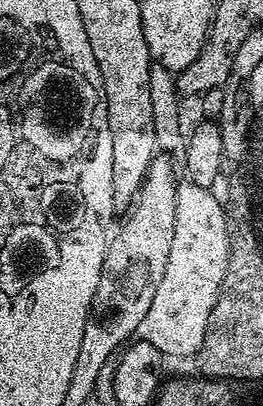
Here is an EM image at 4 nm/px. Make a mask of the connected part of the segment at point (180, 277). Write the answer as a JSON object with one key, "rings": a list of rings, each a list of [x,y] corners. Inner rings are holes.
{"rings":[[[188,180],[178,183],[169,260],[147,315],[136,331],[138,339],[151,343],[167,358],[196,355],[226,276],[229,250],[226,207],[213,194],[210,189],[195,186]]]}

